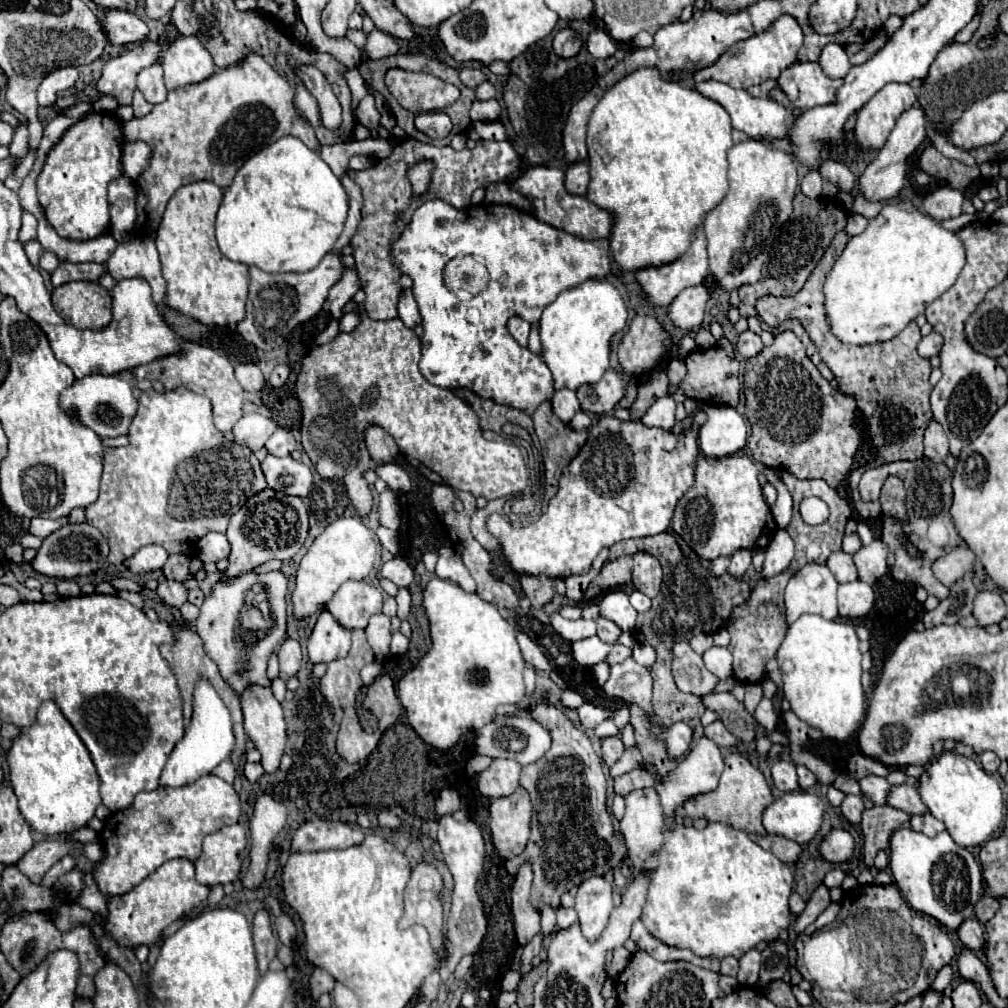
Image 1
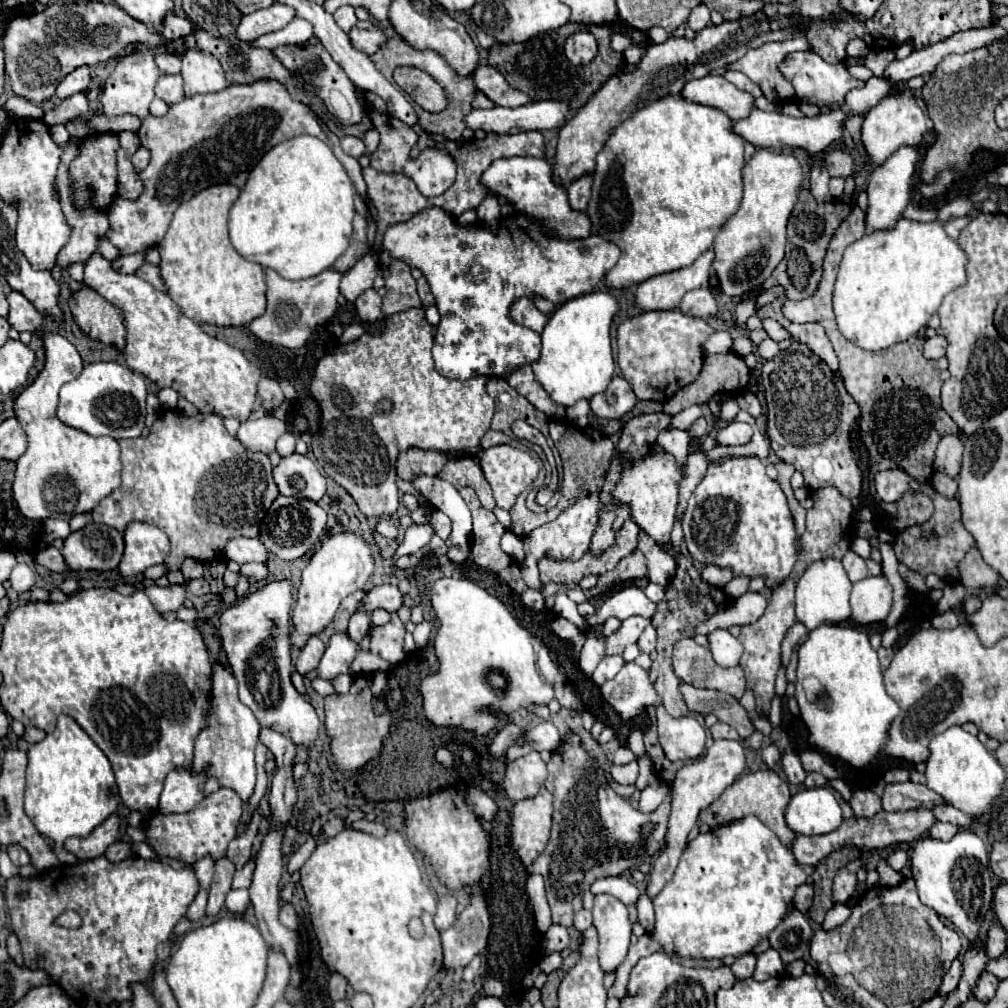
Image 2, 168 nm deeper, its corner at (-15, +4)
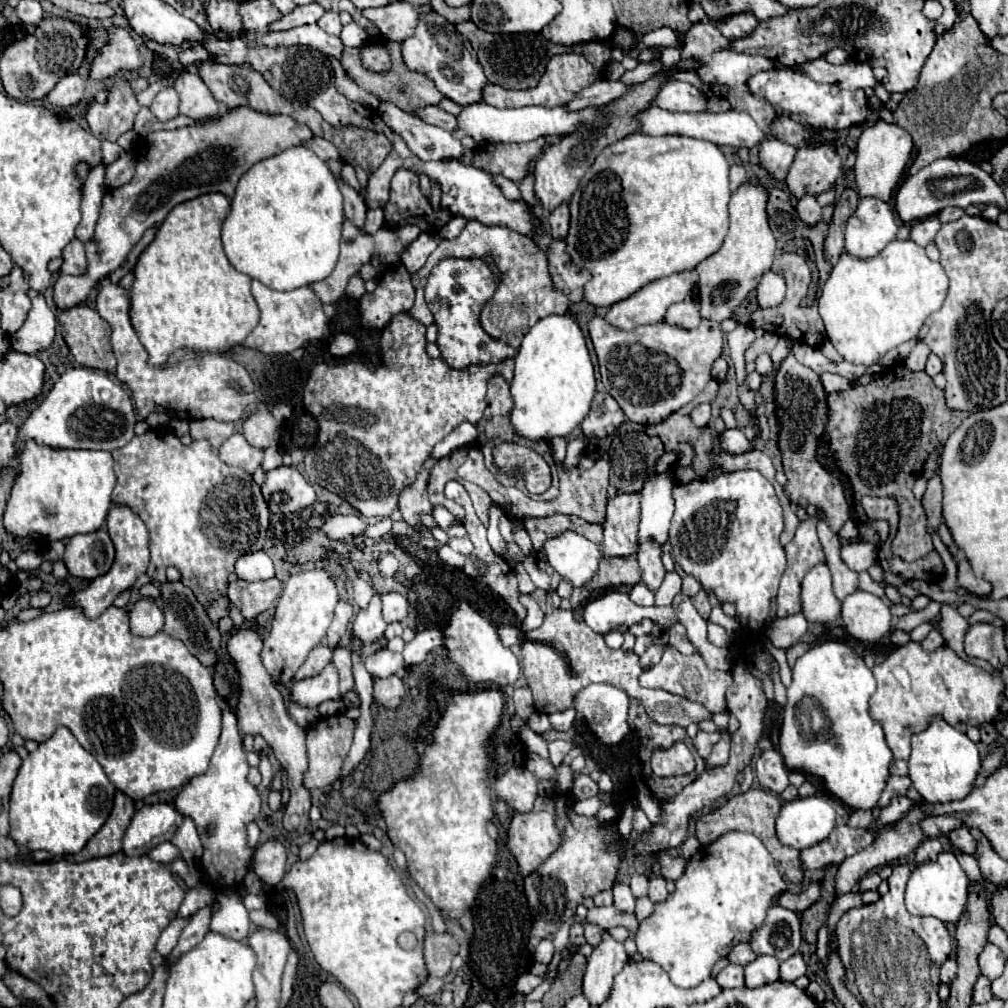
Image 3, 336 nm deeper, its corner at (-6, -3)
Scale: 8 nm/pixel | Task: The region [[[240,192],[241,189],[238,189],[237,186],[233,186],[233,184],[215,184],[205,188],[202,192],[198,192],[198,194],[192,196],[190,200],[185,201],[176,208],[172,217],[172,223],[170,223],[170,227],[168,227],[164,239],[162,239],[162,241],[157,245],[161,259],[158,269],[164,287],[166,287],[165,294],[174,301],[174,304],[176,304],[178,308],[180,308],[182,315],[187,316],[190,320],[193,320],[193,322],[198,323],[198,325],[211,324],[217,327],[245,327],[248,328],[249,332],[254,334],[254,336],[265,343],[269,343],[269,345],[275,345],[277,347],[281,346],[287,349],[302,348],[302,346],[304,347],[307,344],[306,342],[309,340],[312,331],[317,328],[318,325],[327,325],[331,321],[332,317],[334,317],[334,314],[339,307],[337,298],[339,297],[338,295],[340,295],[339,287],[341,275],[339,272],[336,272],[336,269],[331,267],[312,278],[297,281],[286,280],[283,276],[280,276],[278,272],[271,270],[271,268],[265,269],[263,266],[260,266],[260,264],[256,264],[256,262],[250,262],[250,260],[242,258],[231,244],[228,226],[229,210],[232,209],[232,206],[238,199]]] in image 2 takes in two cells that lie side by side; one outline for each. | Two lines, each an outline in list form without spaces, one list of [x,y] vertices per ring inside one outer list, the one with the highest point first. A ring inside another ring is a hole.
[[[227,183],[198,192],[176,208],[164,239],[157,245],[165,294],[182,315],[198,325],[248,328],[267,308],[265,268],[242,258],[229,238],[229,210],[240,192],[237,186]]]
[[[271,268],[265,269],[265,283],[267,285],[267,308],[265,314],[252,320],[248,327],[249,332],[254,334],[258,339],[269,343],[269,345],[281,346],[287,349],[302,348],[309,340],[312,331],[317,328],[318,325],[327,325],[331,321],[336,310],[339,307],[337,298],[340,295],[341,275],[336,272],[336,269],[327,268],[321,274],[307,278],[304,280],[286,280],[283,276],[280,276],[278,272],[271,270]]]

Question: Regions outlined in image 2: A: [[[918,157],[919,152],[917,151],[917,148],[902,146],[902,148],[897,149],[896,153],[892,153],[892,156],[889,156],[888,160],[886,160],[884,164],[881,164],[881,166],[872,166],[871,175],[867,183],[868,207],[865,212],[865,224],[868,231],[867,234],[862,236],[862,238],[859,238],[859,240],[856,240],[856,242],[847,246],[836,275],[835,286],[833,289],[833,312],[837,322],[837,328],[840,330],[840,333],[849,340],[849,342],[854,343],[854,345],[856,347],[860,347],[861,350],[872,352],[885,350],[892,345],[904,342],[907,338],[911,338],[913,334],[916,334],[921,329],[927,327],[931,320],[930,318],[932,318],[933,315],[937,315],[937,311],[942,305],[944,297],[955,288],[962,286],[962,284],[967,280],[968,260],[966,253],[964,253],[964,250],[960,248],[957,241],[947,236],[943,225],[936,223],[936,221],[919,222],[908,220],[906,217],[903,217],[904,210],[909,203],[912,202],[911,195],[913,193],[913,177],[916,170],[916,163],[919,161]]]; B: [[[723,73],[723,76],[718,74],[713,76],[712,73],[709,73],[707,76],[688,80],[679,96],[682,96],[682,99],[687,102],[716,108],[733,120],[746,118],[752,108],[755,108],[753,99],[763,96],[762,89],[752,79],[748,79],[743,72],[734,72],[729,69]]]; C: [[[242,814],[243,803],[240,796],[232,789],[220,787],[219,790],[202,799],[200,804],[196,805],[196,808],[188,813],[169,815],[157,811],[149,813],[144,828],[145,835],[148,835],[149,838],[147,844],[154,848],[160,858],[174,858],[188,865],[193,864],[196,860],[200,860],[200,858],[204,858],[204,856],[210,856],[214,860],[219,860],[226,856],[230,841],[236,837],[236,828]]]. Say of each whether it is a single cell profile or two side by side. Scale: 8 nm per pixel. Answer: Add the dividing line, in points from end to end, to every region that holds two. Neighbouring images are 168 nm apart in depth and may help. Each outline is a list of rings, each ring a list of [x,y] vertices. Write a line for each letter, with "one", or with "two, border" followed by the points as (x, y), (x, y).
A: two, border (902, 217), (890, 228), (868, 230)
B: two, border (722, 77), (746, 91), (753, 98)
C: one

